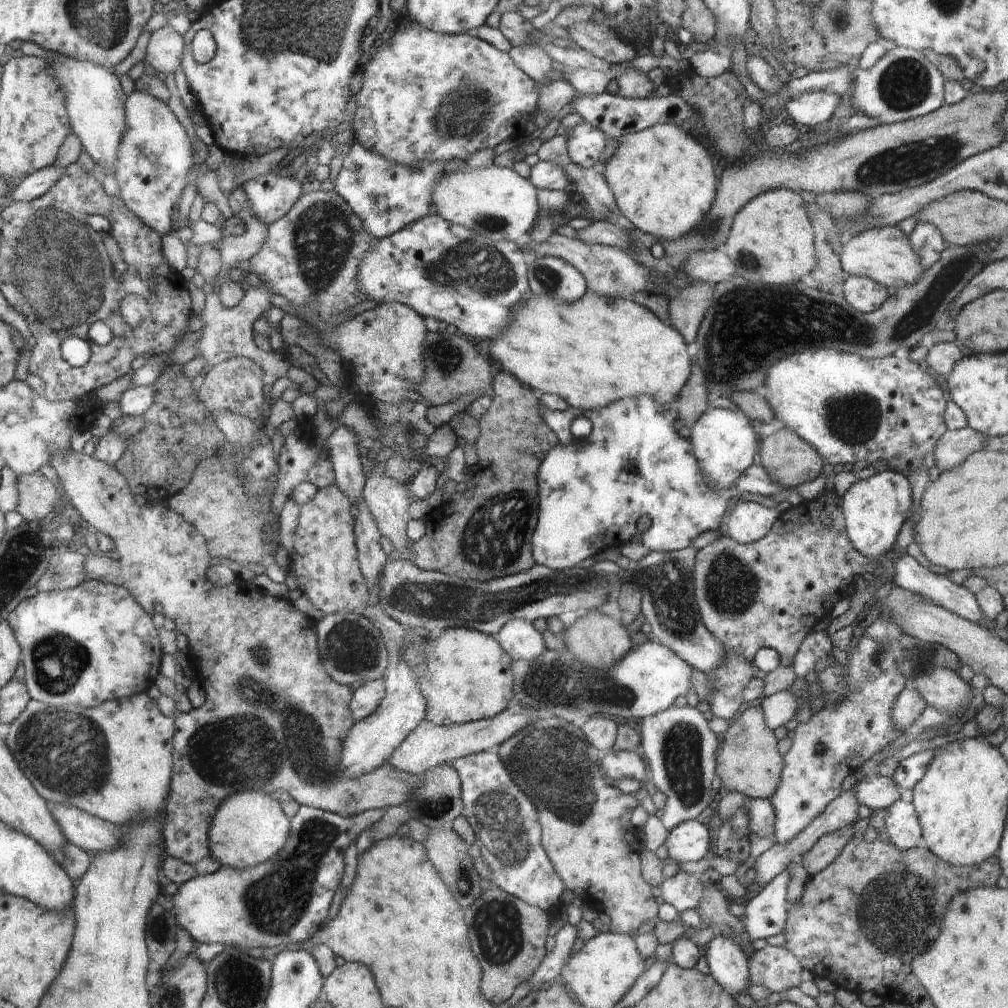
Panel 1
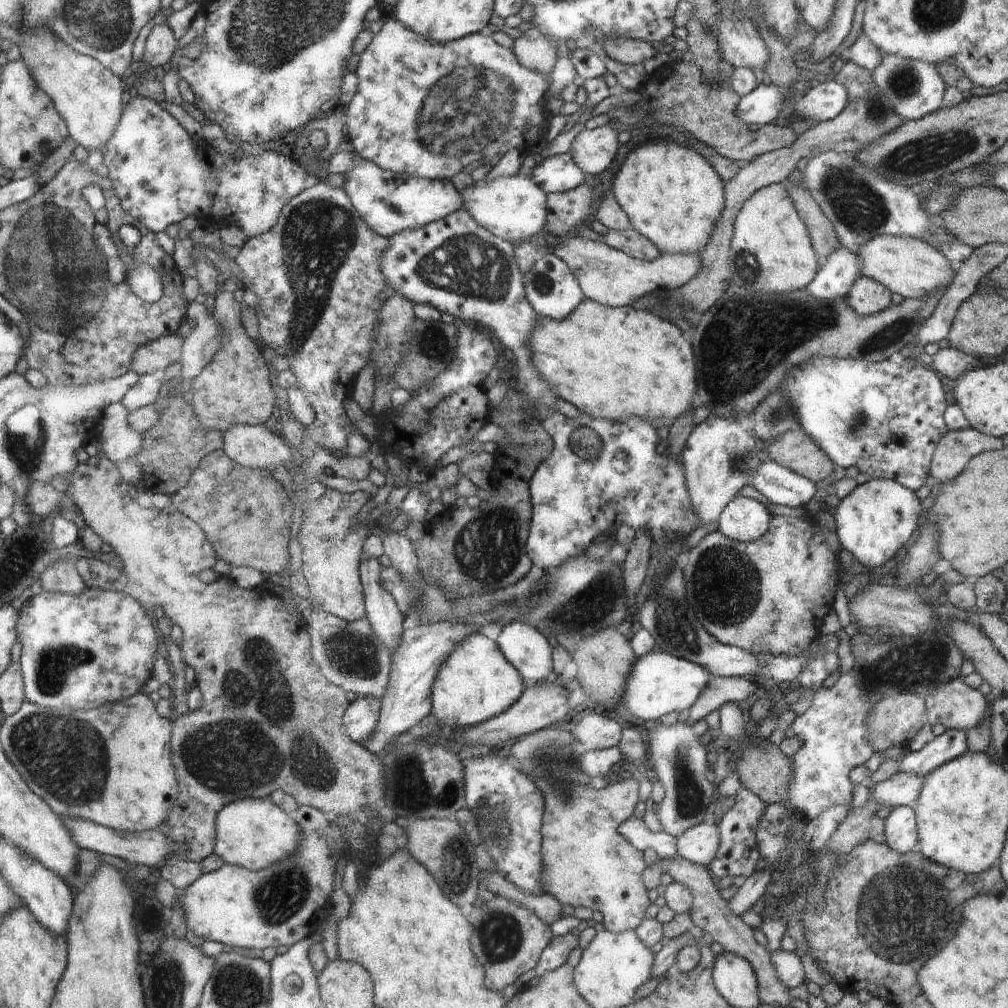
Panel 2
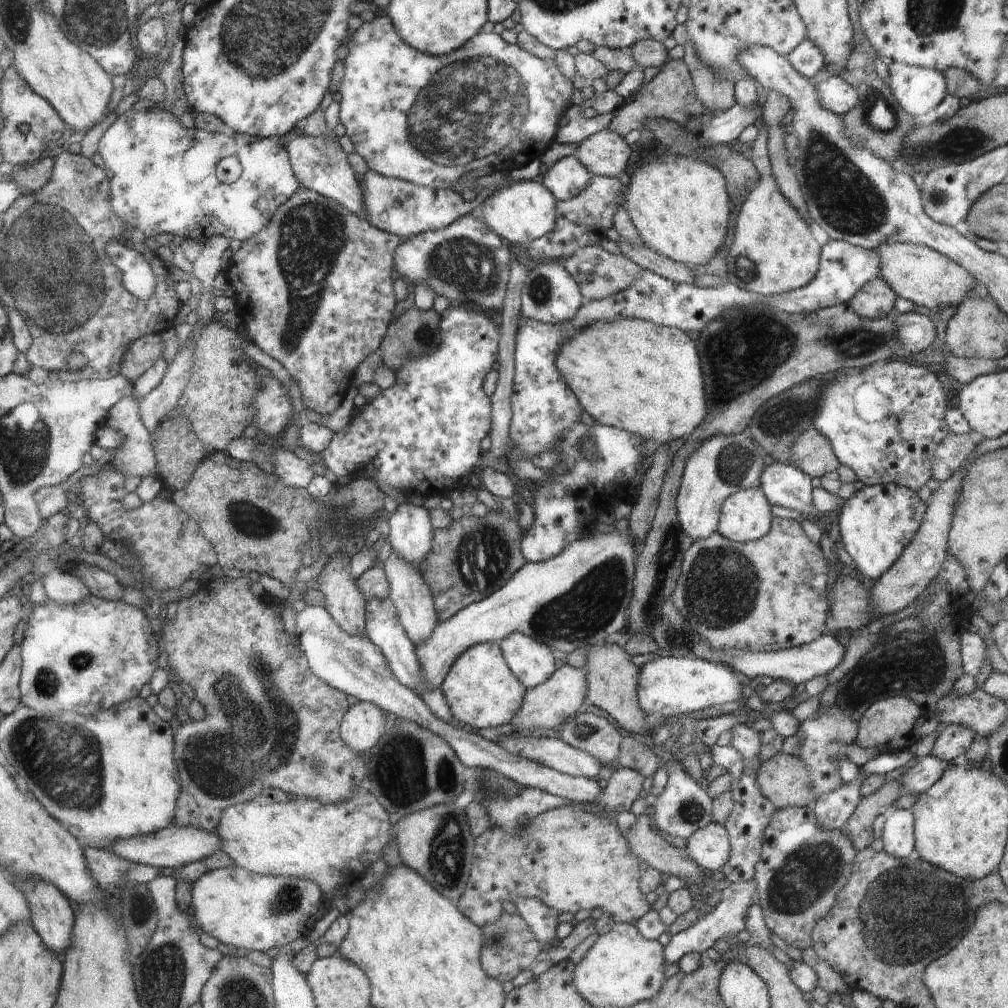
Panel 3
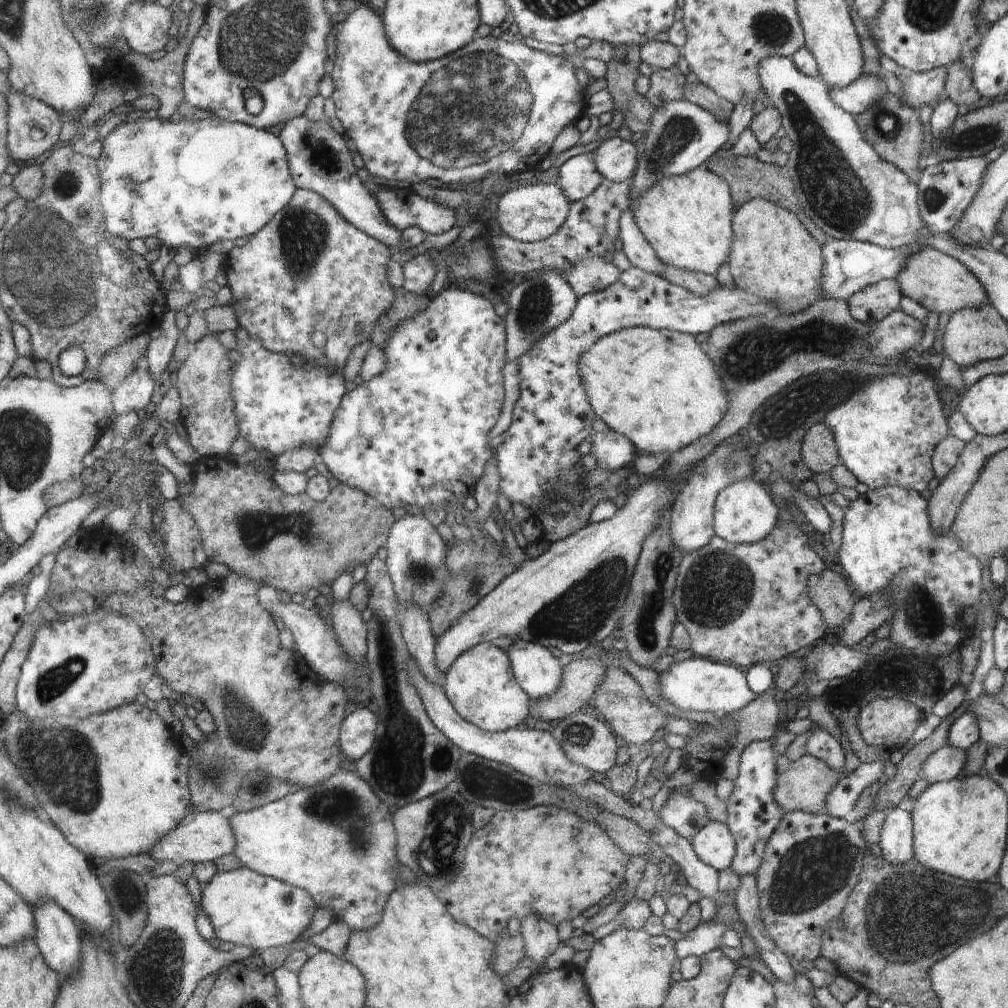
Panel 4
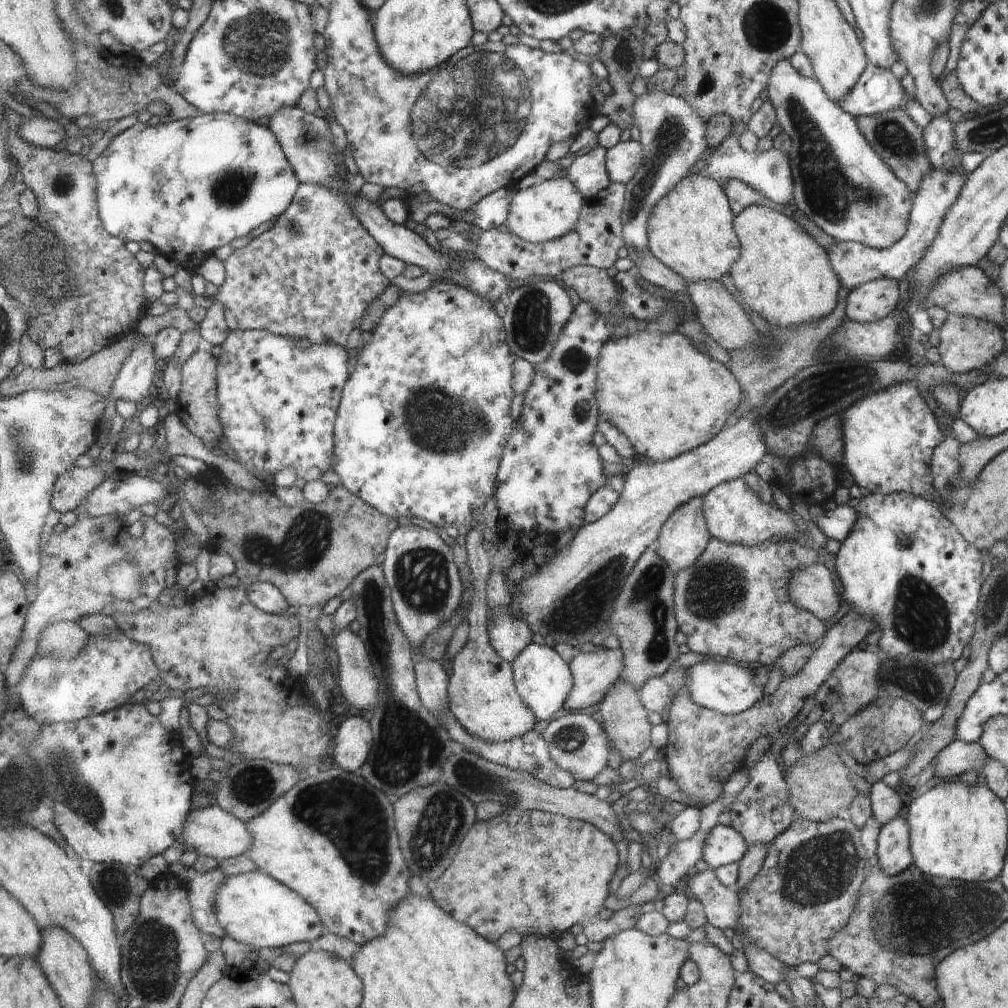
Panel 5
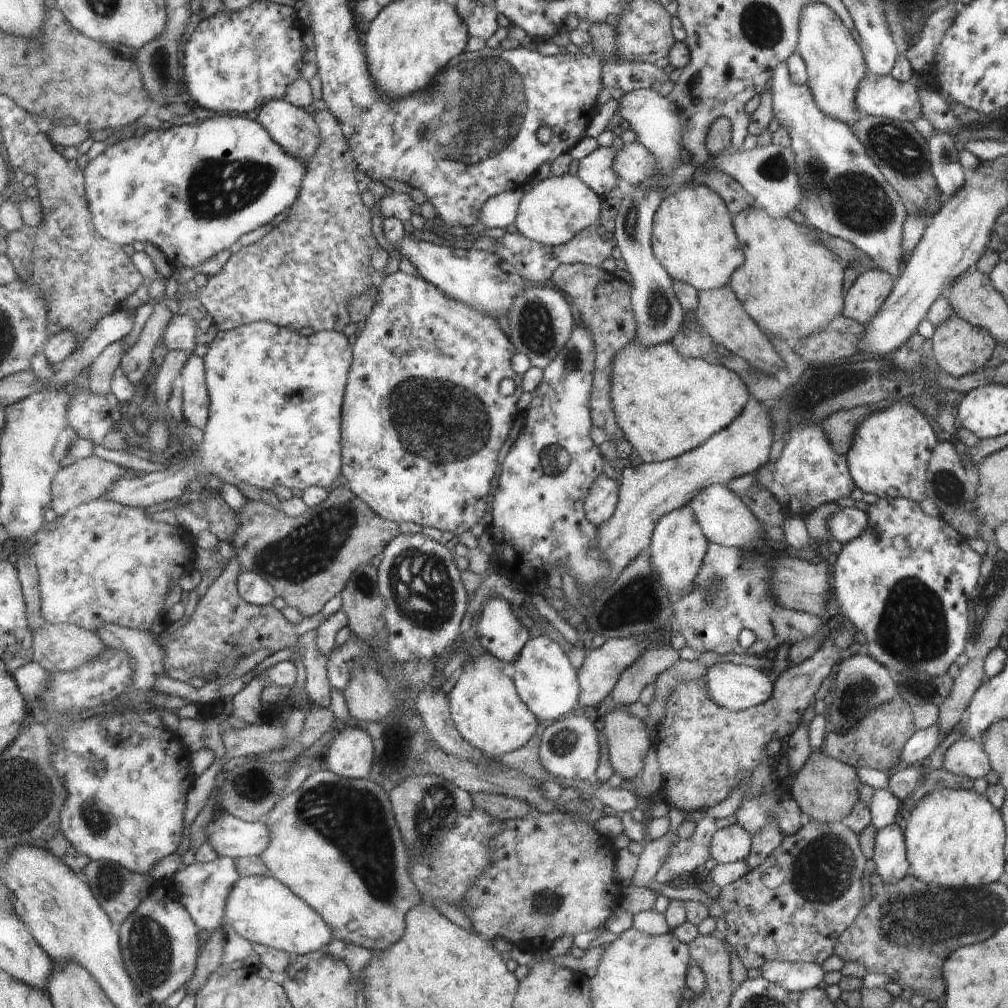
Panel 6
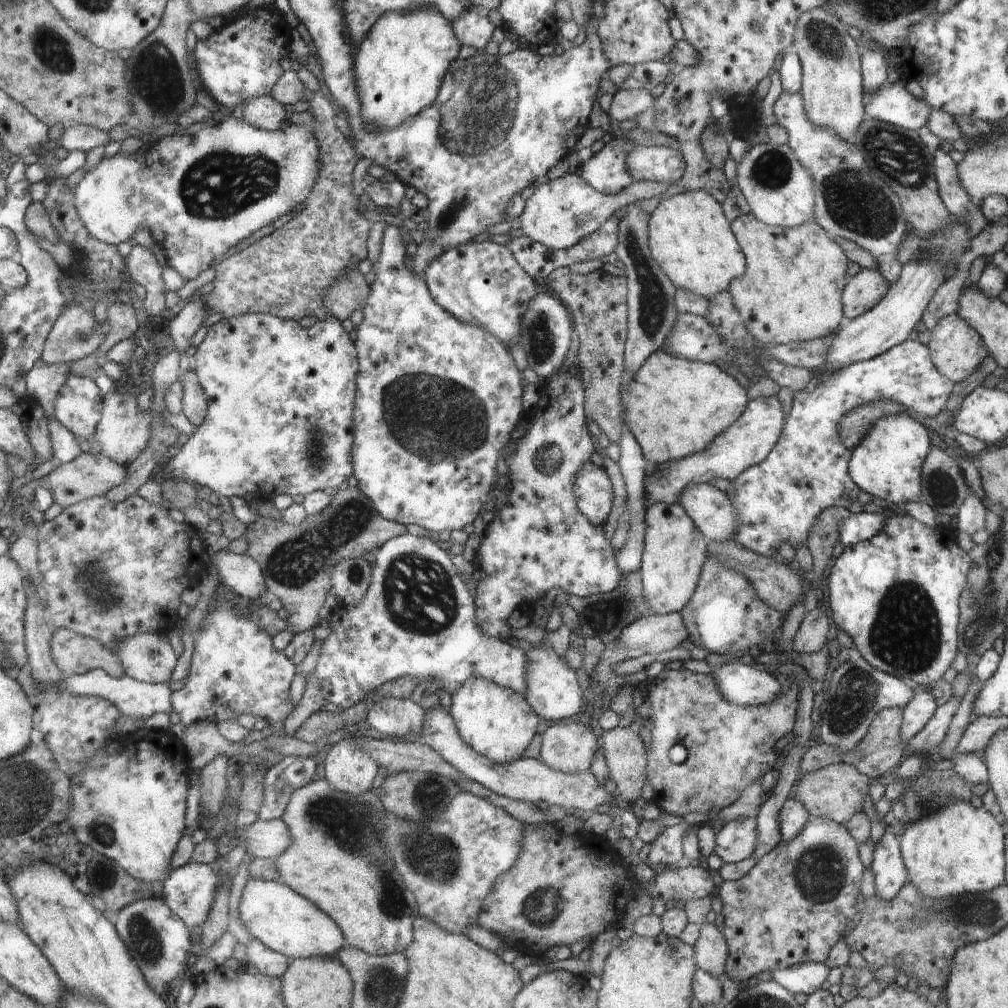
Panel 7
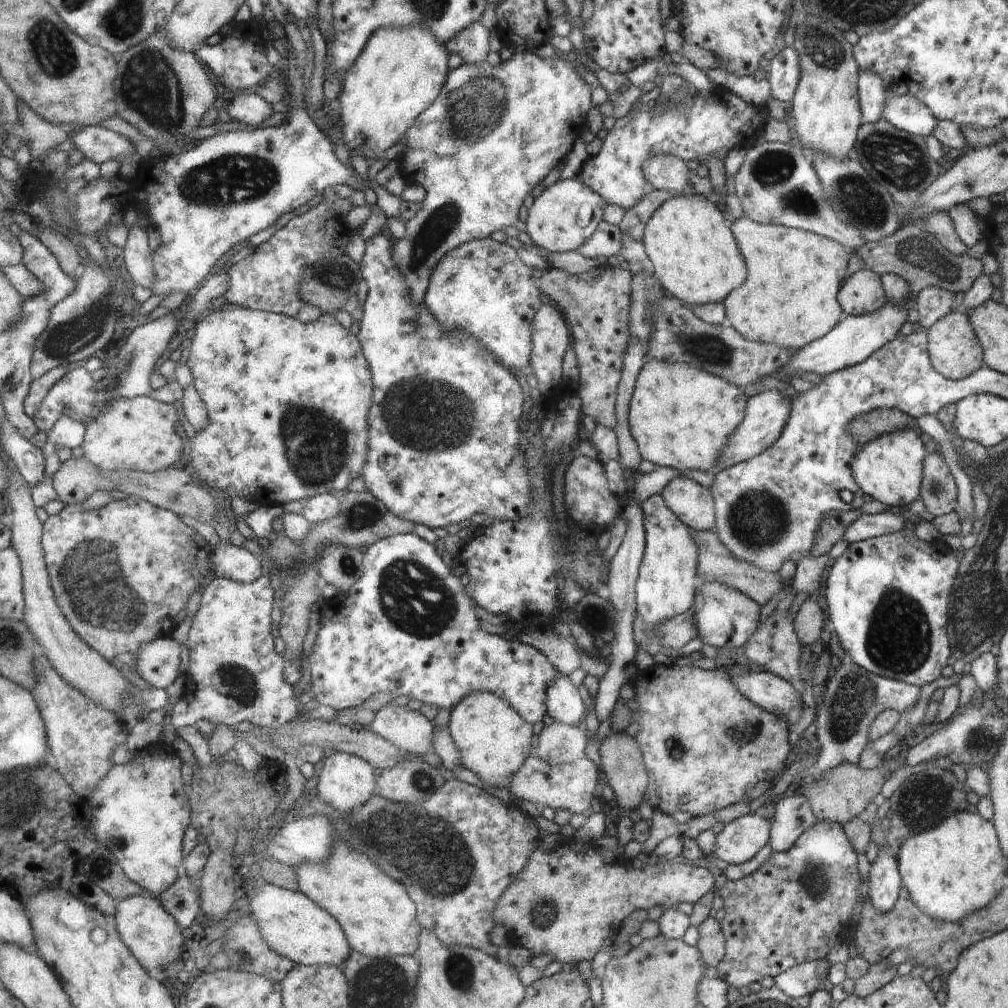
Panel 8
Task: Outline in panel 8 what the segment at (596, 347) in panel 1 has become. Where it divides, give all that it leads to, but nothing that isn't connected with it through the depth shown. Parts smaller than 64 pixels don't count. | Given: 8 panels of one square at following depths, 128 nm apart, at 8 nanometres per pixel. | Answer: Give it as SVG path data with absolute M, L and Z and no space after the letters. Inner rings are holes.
M654 359L642 367L635 382L629 427L644 460L681 472L713 472L746 410L748 398L734 383L686 363Z

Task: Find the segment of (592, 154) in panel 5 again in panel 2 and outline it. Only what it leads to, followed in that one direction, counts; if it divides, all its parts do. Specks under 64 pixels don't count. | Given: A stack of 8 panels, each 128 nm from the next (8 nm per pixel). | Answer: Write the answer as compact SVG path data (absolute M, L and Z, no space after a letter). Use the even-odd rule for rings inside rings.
M569 153L548 156L542 164L536 165L531 179L545 191L545 194L564 193L582 185L585 172L577 166Z

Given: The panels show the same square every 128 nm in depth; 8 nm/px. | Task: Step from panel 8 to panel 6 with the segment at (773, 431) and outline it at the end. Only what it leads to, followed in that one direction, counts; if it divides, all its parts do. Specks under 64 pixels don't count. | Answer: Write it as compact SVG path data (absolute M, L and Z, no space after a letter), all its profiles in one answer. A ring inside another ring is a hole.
M751 396L744 412L732 424L714 433L704 445L668 461L623 468L618 478L619 499L615 511L598 527L597 551L613 570L609 580L616 580L626 566L648 550L660 518L688 505L708 485L726 485L734 478L756 472L768 462L770 446L772 428L768 408L766 403Z

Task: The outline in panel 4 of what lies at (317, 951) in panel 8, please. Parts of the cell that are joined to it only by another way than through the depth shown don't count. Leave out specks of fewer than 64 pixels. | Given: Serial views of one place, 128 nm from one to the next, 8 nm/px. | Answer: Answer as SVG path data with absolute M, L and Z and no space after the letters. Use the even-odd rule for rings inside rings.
M244 866L233 871L219 872L212 882L203 886L199 907L202 912L210 916L220 939L242 946L246 952L256 951L258 953L272 946L288 946L294 942L308 928L316 912L316 903L306 890Z

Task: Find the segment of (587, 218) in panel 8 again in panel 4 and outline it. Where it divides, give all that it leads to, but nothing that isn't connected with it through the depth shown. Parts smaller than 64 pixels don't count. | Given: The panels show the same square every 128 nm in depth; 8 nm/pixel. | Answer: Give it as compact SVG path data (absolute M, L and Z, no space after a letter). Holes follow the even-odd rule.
M536 183L504 193L496 204L496 221L502 234L523 243L533 243L552 236L569 214L571 202L560 186Z

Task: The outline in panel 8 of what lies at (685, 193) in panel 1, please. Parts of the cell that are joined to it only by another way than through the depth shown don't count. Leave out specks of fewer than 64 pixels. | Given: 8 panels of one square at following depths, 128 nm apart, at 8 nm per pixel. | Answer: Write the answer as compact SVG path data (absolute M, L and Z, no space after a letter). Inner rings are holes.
M678 195L665 200L648 219L642 241L668 295L688 306L724 301L747 277L744 257L730 224L712 200L702 195Z

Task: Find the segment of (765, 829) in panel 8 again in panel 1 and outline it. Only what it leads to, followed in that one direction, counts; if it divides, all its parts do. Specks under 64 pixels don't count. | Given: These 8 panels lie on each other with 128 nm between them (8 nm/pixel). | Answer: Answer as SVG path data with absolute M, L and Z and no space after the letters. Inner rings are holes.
M697 819L678 823L670 831L665 844L669 852L668 858L676 863L696 862L711 848L708 846L708 830Z

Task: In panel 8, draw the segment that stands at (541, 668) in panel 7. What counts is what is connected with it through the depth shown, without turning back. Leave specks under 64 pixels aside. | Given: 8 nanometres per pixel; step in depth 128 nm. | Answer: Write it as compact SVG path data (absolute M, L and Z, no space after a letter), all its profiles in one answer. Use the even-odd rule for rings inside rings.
M560 675L548 686L546 706L551 716L551 722L565 725L580 725L585 704L580 698L578 688L574 686L568 675Z

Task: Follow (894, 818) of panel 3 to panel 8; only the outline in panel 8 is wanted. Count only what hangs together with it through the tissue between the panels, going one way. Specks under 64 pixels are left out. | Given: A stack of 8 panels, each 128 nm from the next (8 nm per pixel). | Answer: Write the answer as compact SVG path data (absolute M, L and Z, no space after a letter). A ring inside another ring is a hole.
M887 845L877 853L869 872L868 899L879 913L888 913L894 908L901 892L903 878L900 878L900 864Z

